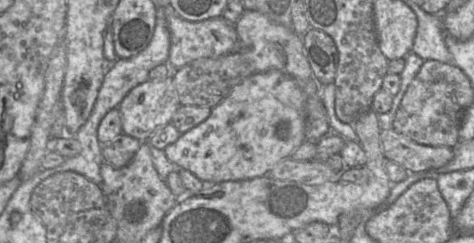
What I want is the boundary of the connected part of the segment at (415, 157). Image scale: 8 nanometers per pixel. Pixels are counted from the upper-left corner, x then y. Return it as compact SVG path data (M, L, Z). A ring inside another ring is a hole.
M382 129L380 138L385 158L401 165L409 173L435 171L454 156L453 148L418 144L393 129Z

